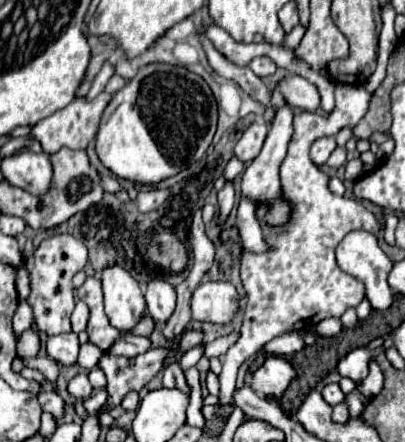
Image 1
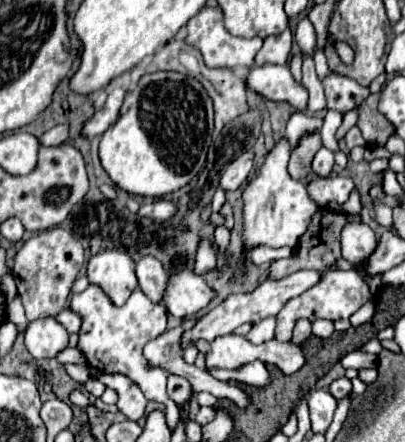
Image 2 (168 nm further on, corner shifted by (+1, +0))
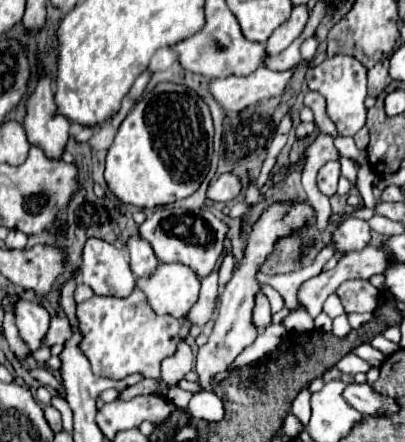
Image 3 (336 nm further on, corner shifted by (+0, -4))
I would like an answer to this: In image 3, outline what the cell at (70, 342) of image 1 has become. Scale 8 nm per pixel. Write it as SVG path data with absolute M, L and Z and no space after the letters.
M17 302L15 308L15 318L17 318L17 328L19 328L19 336L23 338L23 342L27 342L29 350L35 352L37 348L43 346L43 338L47 336L49 330L49 312L35 302Z

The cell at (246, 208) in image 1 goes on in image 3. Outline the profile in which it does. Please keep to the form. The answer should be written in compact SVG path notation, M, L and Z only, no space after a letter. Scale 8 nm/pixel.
M261 284L261 290L263 290L263 294L269 298L271 310L273 310L273 312L279 312L279 310L283 308L283 298L281 298L281 294L279 294L275 288L271 288L269 284Z

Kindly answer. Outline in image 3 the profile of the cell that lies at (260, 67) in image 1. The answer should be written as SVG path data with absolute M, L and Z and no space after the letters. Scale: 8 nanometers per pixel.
M295 6L293 12L291 12L291 18L281 24L273 34L271 38L267 40L265 44L265 54L267 56L277 56L281 54L305 28L307 24L307 18L309 18L309 12L307 12L307 6Z

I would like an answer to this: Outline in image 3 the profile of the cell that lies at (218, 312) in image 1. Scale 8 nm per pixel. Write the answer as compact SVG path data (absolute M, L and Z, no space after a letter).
M173 262L159 264L149 278L139 278L137 286L147 294L157 314L183 318L199 298L201 280L189 266Z

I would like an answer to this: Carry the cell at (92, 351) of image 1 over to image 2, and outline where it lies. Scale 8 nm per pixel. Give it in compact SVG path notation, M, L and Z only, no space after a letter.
M64 348L62 352L56 354L56 360L58 362L72 362L72 364L86 364L86 358L82 358L82 352L78 348Z

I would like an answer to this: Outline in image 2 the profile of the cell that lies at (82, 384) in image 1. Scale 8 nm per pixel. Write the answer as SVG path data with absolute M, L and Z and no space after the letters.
M66 364L64 368L66 368L66 372L68 372L76 382L80 382L80 384L84 384L84 382L90 378L90 372L88 372L88 368L86 368L84 364Z

